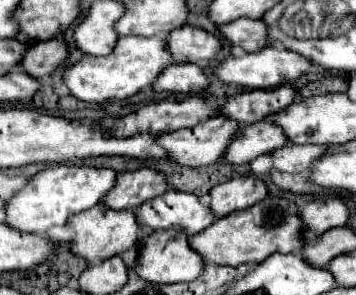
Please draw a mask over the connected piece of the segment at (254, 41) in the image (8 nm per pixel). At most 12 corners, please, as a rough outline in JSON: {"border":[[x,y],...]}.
{"border":[[238,18],[220,26],[228,42],[258,52],[268,42],[268,24]]}

